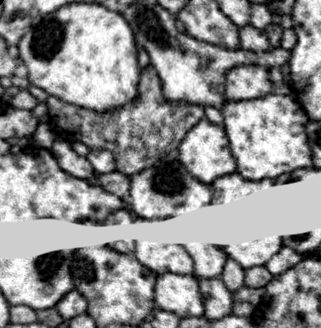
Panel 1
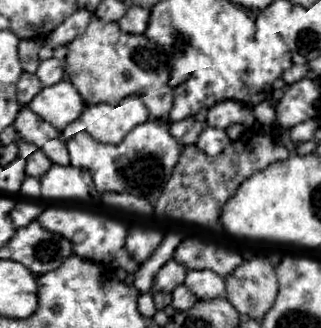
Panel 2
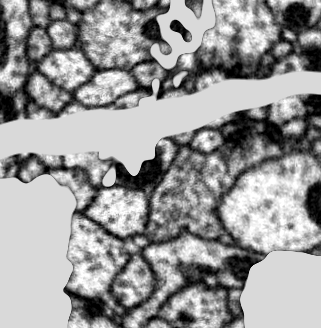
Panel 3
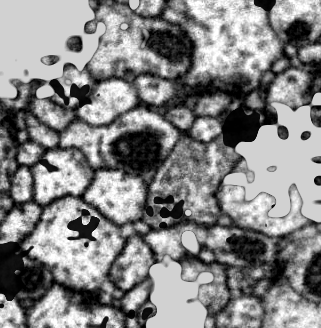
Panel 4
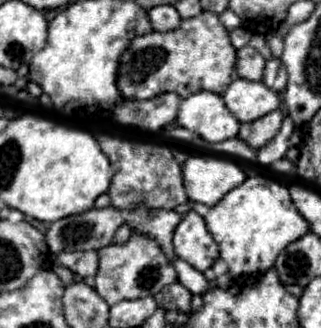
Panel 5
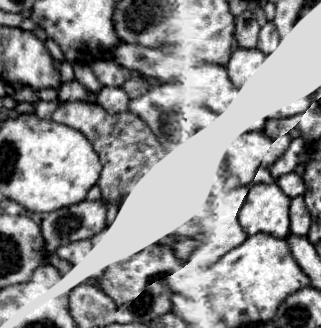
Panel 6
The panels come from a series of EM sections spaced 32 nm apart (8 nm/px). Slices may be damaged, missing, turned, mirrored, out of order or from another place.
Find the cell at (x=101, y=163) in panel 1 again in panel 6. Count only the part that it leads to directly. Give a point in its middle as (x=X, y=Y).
(x=113, y=100)

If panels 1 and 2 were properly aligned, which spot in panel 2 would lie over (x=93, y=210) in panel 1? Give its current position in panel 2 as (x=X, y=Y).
(x=185, y=89)

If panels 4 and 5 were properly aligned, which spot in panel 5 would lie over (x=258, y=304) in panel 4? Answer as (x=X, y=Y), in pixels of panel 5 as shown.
(x=67, y=290)

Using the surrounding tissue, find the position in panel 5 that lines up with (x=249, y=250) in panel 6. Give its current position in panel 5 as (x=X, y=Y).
(x=250, y=193)

